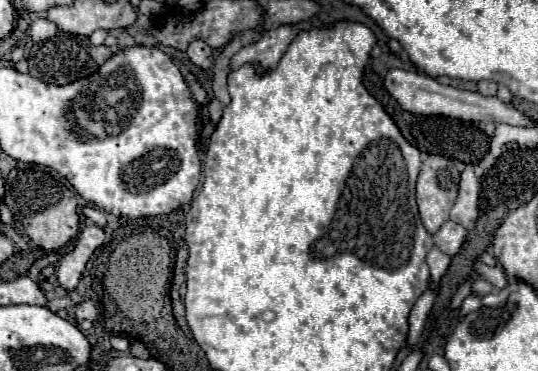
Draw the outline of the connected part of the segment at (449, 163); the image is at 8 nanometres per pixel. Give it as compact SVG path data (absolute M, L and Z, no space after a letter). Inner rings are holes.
M429 154L417 178L417 204L423 226L435 234L449 218L449 210L457 198L459 170L453 160Z

